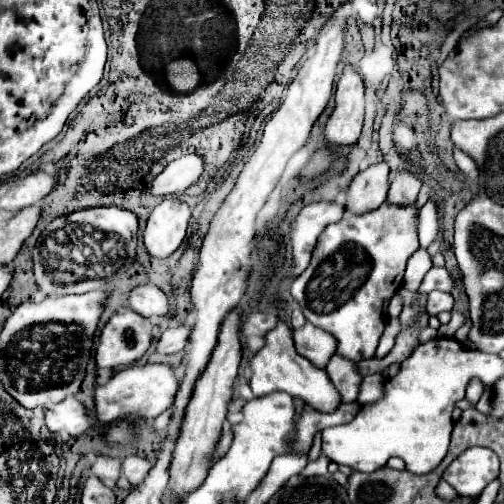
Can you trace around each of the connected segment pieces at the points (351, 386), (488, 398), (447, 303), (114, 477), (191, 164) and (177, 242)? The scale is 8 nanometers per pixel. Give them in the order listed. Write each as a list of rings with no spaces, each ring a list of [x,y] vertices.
[[[334,355],[326,367],[328,377],[332,379],[332,383],[338,387],[340,395],[344,397],[342,403],[352,403],[356,401],[358,393],[360,393],[360,381],[362,375],[358,371],[358,363],[348,361],[346,357]]]
[[[486,387],[484,395],[482,395],[480,401],[476,403],[476,409],[478,409],[480,413],[484,413],[484,415],[488,415],[488,413],[492,411],[492,389],[490,389],[490,387]]]
[[[432,291],[428,293],[428,313],[438,315],[440,311],[452,311],[454,299],[450,293],[444,291]]]
[[[98,457],[98,461],[92,465],[92,473],[106,485],[116,485],[120,477],[120,459],[114,457]]]
[[[198,153],[182,155],[166,165],[166,169],[154,179],[152,195],[182,195],[190,185],[198,181],[204,171],[204,157]]]
[[[166,197],[150,213],[144,229],[144,245],[152,257],[170,257],[186,239],[192,209],[178,197]]]

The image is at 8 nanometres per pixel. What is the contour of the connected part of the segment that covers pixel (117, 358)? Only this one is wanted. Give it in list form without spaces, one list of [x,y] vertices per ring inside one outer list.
[[[116,313],[100,333],[96,349],[98,367],[120,367],[138,361],[150,347],[152,323],[134,313]]]

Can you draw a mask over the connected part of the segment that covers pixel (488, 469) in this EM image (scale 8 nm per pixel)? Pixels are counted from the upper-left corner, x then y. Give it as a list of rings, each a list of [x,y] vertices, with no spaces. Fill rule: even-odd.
[[[470,447],[456,457],[444,471],[448,481],[462,497],[478,499],[484,487],[498,477],[498,455],[486,447]]]

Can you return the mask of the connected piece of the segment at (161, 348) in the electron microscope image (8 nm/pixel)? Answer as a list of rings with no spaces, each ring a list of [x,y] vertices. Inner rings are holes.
[[[182,323],[176,327],[170,327],[162,333],[162,337],[158,339],[158,353],[170,355],[176,351],[182,351],[188,345],[188,329],[192,329],[190,323]]]

